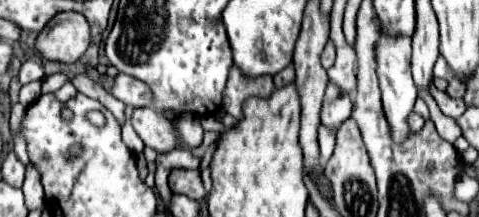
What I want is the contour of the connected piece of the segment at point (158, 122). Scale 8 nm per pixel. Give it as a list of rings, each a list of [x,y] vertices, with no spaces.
[[[153,108],[133,110],[131,124],[145,142],[145,146],[153,148],[157,154],[165,154],[177,148],[177,134],[173,132],[171,122],[157,110]]]

